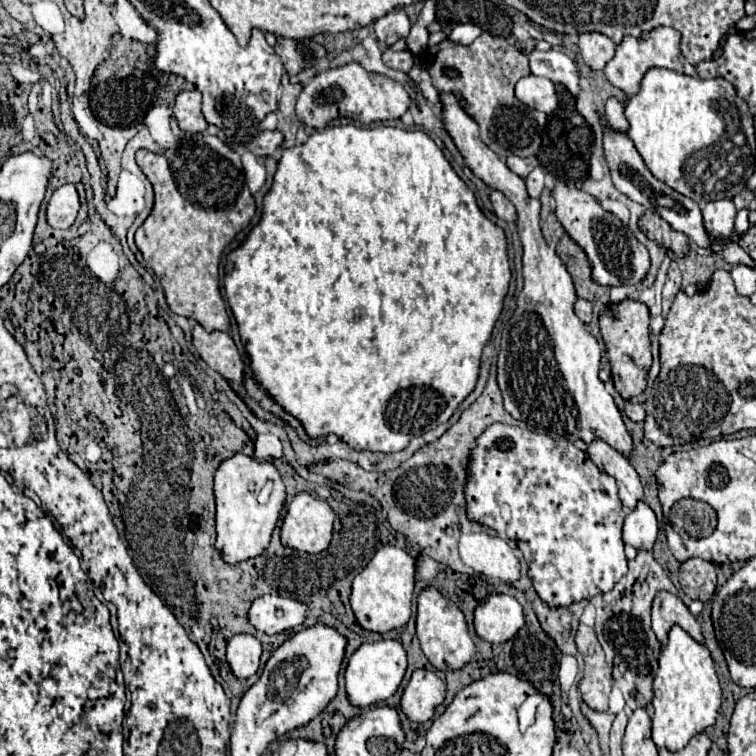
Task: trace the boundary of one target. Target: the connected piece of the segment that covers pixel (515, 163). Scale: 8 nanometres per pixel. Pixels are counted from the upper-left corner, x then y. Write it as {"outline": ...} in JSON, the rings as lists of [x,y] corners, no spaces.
{"outline":[[[515,155],[507,157],[505,163],[507,163],[507,167],[509,167],[513,173],[517,173],[519,177],[527,177],[527,175],[539,165],[537,157],[525,157],[525,159],[523,159],[523,157],[515,157]]]}

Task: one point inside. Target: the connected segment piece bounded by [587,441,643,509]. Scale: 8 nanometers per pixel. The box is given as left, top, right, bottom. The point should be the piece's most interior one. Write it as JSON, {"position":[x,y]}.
{"position":[630,489]}

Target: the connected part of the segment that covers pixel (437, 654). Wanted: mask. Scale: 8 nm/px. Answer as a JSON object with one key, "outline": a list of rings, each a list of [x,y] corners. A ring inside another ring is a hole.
{"outline":[[[427,587],[417,601],[417,637],[421,641],[425,657],[439,671],[461,669],[475,655],[475,643],[469,635],[463,613],[459,611],[459,607],[449,605],[449,601],[433,587]]]}

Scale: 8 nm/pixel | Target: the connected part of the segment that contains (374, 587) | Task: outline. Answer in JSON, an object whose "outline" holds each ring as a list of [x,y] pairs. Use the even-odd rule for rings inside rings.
{"outline":[[[385,545],[373,555],[369,565],[353,579],[349,603],[357,623],[365,631],[385,633],[391,629],[399,629],[409,621],[413,599],[413,573],[415,561],[411,559],[411,555],[395,545]]]}

